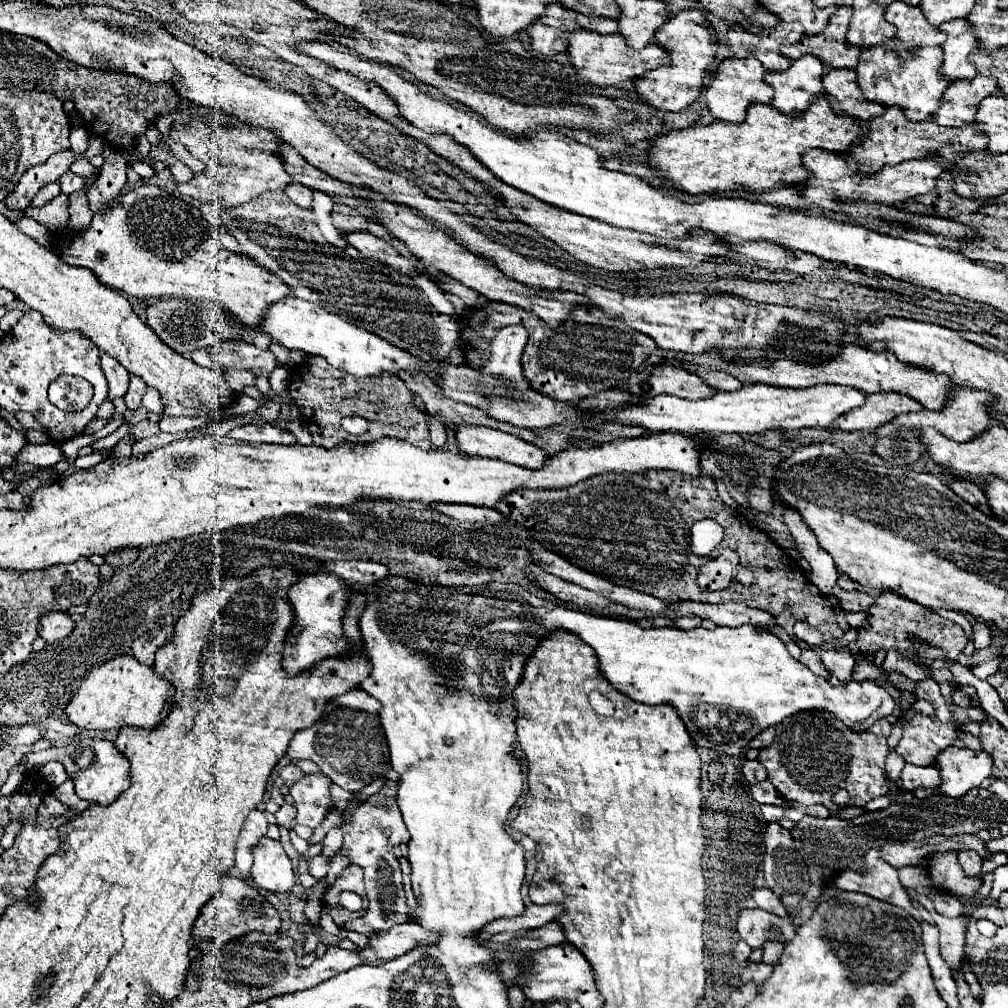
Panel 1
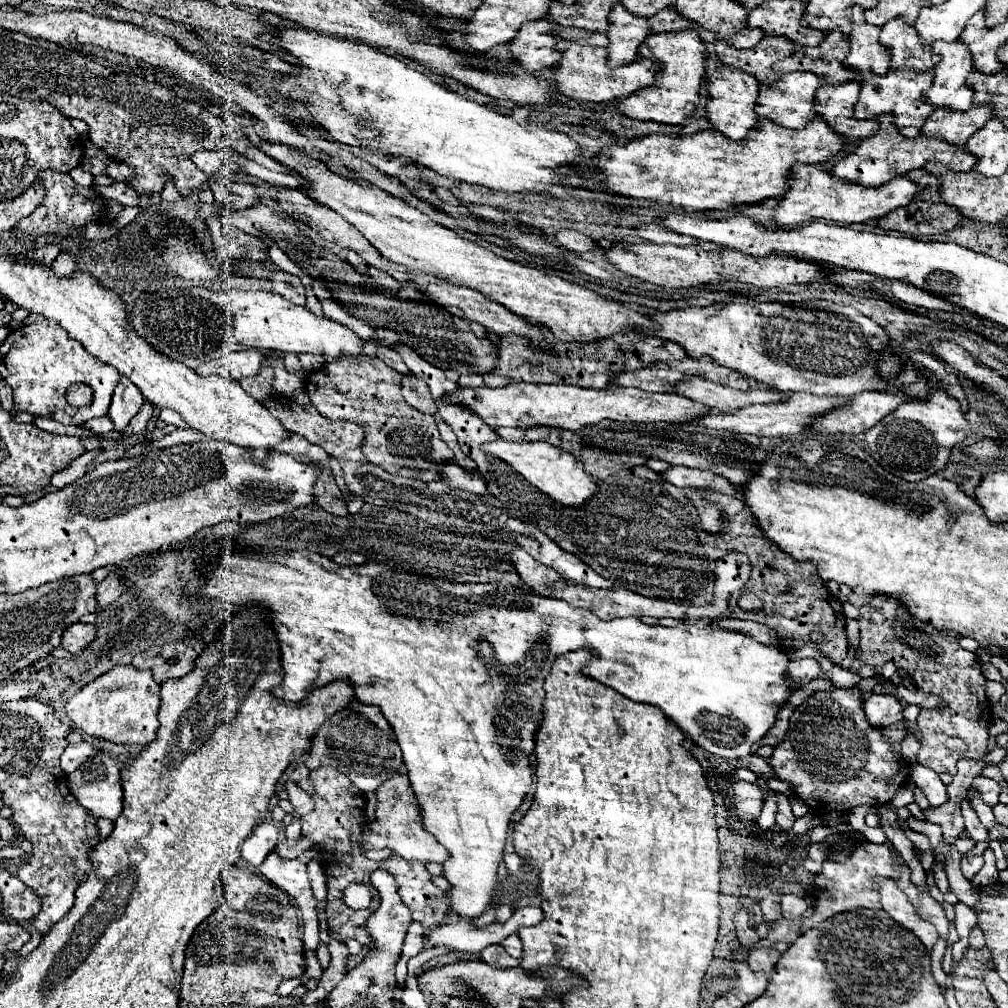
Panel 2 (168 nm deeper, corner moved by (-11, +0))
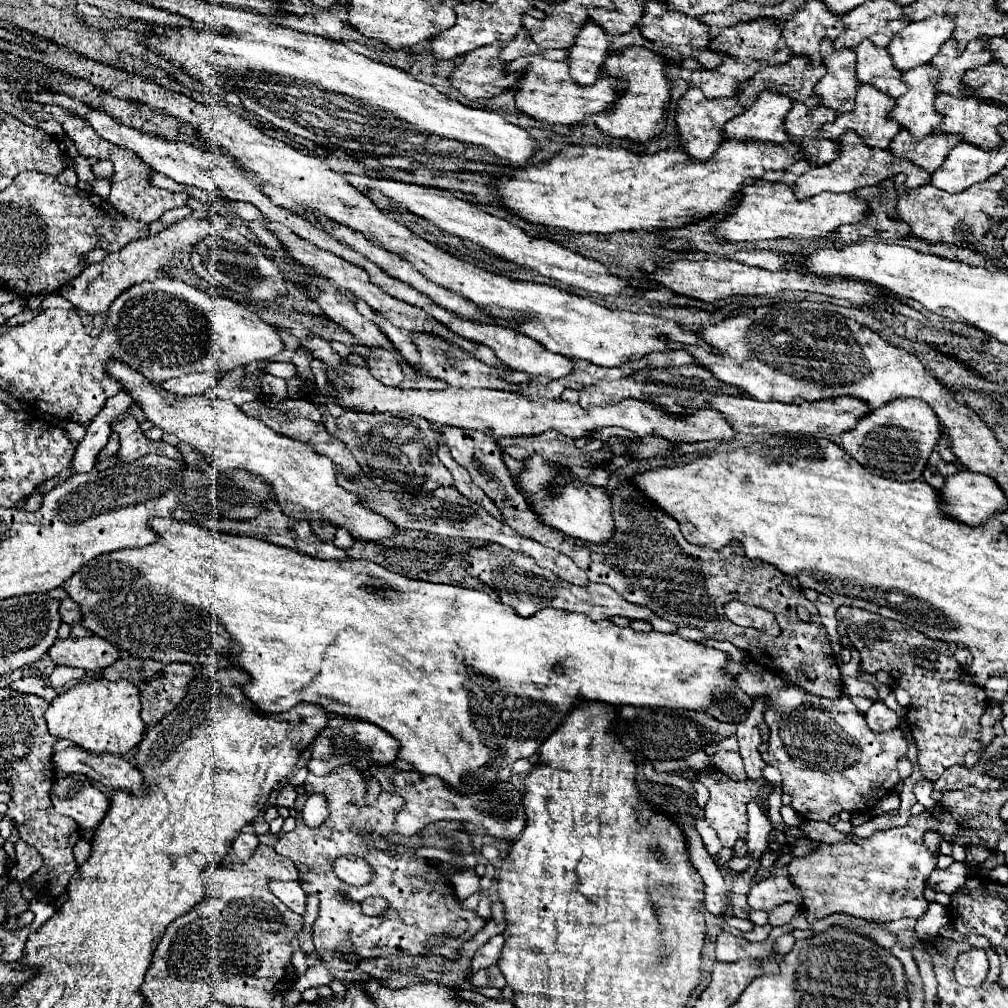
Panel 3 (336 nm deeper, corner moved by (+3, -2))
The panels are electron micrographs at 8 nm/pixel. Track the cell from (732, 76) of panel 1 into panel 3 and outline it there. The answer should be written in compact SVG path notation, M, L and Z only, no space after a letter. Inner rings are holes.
M691 87L677 103L677 135L681 137L679 141L679 149L683 149L689 157L697 159L697 161L707 161L717 147L721 145L721 127L741 115L745 109L739 105L739 101L735 97L725 97L725 99L715 99L709 101L701 95L701 91L697 91L697 87Z

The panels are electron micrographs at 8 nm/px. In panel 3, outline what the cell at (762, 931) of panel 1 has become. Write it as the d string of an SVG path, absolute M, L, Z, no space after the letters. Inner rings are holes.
M769 877L755 883L749 891L749 907L759 911L771 911L783 903L801 903L801 891L789 883L787 877Z

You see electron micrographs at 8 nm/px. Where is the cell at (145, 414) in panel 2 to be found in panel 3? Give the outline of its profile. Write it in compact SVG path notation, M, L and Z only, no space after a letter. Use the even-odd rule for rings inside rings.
M111 433L111 439L107 443L107 447L99 453L99 461L105 461L105 459L111 459L115 453L119 451L119 437L115 433Z

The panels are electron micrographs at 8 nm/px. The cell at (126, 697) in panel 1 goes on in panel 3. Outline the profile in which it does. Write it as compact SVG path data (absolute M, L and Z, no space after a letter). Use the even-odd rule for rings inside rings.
M89 681L71 687L61 693L45 711L47 731L57 739L69 739L77 747L101 755L115 753L125 755L133 747L137 747L145 733L145 723L141 721L141 701L139 691L125 681Z

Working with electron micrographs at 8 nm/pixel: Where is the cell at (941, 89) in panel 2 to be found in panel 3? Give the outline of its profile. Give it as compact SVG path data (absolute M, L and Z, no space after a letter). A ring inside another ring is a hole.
M931 65L917 67L917 71L903 73L901 81L907 85L907 93L895 101L889 119L897 121L917 141L921 141L941 123L941 115L935 111L937 95L933 95L937 71L933 71Z

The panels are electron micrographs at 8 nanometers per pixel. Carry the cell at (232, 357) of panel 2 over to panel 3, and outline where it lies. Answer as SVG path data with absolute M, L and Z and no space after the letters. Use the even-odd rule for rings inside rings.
M189 373L179 379L169 379L163 383L163 389L169 393L177 393L177 397L191 397L191 395L203 395L215 385L215 377L220 379L223 373Z

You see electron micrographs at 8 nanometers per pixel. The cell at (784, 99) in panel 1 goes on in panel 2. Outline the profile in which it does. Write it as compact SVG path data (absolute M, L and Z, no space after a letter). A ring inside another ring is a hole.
M787 73L781 75L781 79L775 85L761 85L759 87L759 115L765 119L771 119L787 129L803 129L809 121L815 119L815 91L823 85L823 79L815 73Z

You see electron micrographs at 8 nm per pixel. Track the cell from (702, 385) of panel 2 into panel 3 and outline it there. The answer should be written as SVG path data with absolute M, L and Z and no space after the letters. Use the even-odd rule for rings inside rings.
M717 395L713 403L709 403L711 409L717 409L725 415L727 423L739 431L739 433L751 433L751 435L777 435L779 431L793 431L793 433L811 433L811 435L841 435L843 431L849 431L849 427L857 425L857 419L869 411L865 403L859 399L849 399L849 397L837 397L837 399L825 399L825 401L803 401L797 399L795 403L761 403L751 397L739 395Z

